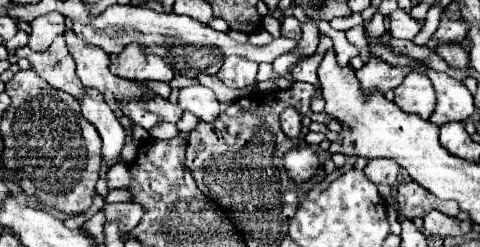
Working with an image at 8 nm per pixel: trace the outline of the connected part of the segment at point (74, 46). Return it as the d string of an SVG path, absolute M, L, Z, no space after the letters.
M72 29L67 30L64 36L68 49L77 62L77 76L81 78L81 82L85 86L95 88L101 94L105 90L111 90L119 104L127 104L127 100L133 100L133 98L149 100L149 98L157 96L147 86L147 82L137 82L137 96L127 96L133 92L133 82L123 80L123 78L109 72L111 58L107 52L103 52L103 48L93 46L93 44L85 44Z

